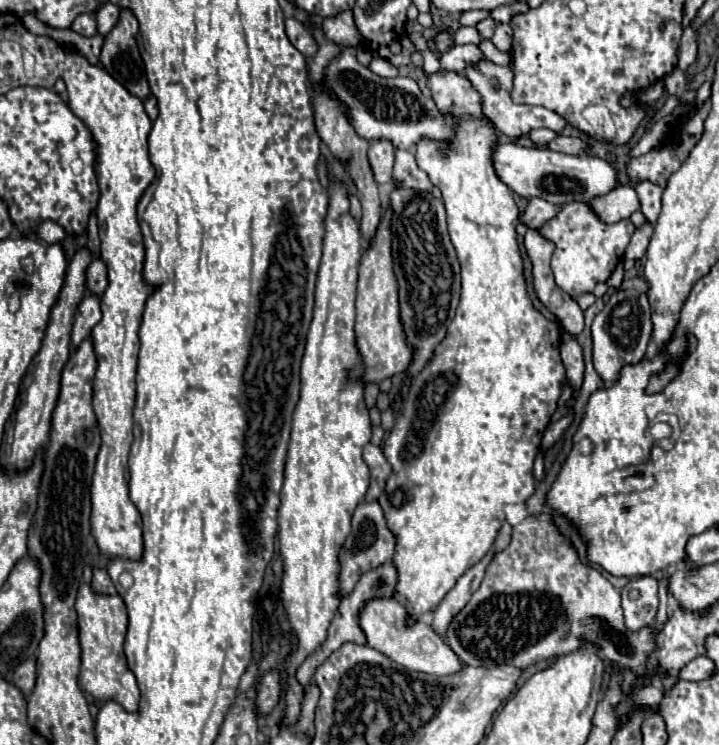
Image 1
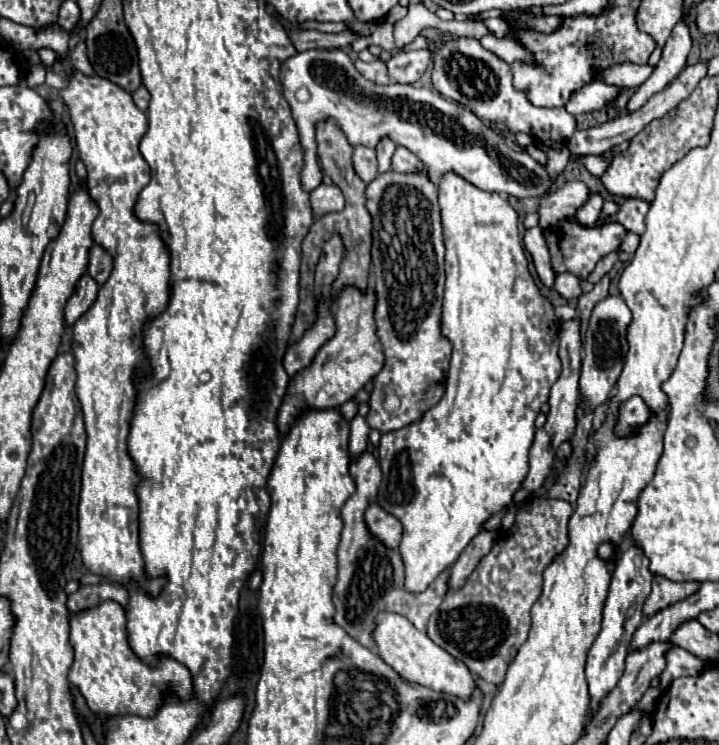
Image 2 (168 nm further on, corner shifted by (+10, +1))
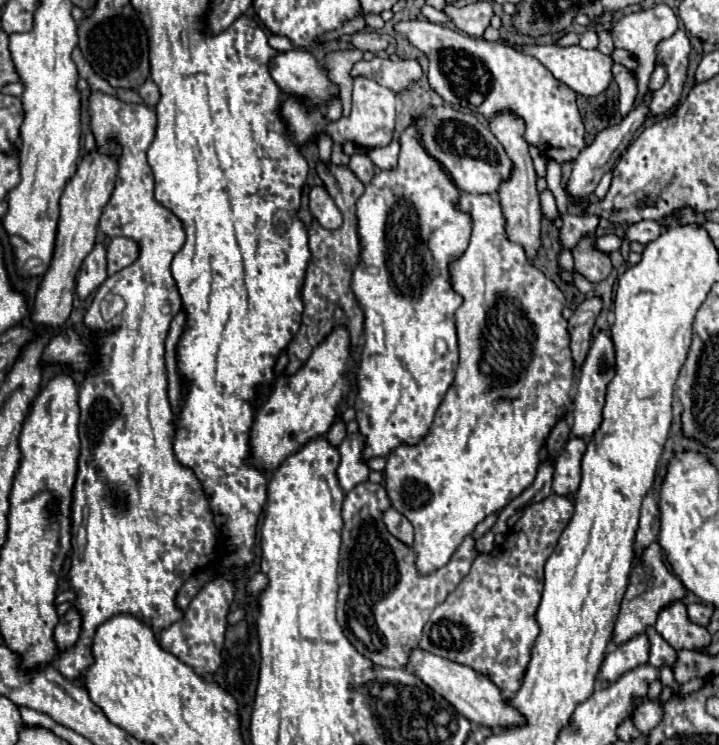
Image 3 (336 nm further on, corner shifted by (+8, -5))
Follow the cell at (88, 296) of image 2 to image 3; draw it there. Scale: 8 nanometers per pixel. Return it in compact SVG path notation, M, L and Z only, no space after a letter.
M96 242L94 250L86 256L76 280L78 298L86 300L106 280L106 276L106 246Z

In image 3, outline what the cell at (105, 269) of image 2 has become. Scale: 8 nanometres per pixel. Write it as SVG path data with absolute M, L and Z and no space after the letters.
M112 238L108 242L108 274L116 274L122 268L130 266L138 258L138 246L128 238Z

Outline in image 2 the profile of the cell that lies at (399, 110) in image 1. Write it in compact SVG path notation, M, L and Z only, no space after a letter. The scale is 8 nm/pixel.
M342 50L296 52L282 64L280 82L304 148L302 188L306 192L314 190L322 182L322 170L316 160L314 130L320 120L328 118L338 122L352 146L362 144L376 148L378 138L390 134L396 144L408 148L422 160L430 180L436 184L444 174L454 172L480 190L510 194L516 198L544 196L552 186L546 168L532 160L512 136L486 126L466 106L420 86L398 82L374 86L374 82L366 82L366 78L358 74L352 60Z

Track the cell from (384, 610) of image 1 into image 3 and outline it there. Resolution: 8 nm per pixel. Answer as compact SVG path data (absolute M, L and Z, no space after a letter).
M412 648L408 654L408 664L406 664L414 676L418 676L428 688L444 696L462 716L466 716L470 722L490 726L490 728L504 728L504 726L518 726L524 722L520 712L504 700L502 692L494 686L494 682L488 676L478 674L476 670L462 666L458 662L452 662L448 658L436 656L432 652L424 652L422 648Z

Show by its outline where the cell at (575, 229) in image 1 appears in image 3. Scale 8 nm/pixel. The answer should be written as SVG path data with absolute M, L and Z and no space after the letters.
M604 234L604 236L596 238L596 248L604 254L616 252L620 246L622 246L622 238L618 238L616 234Z

